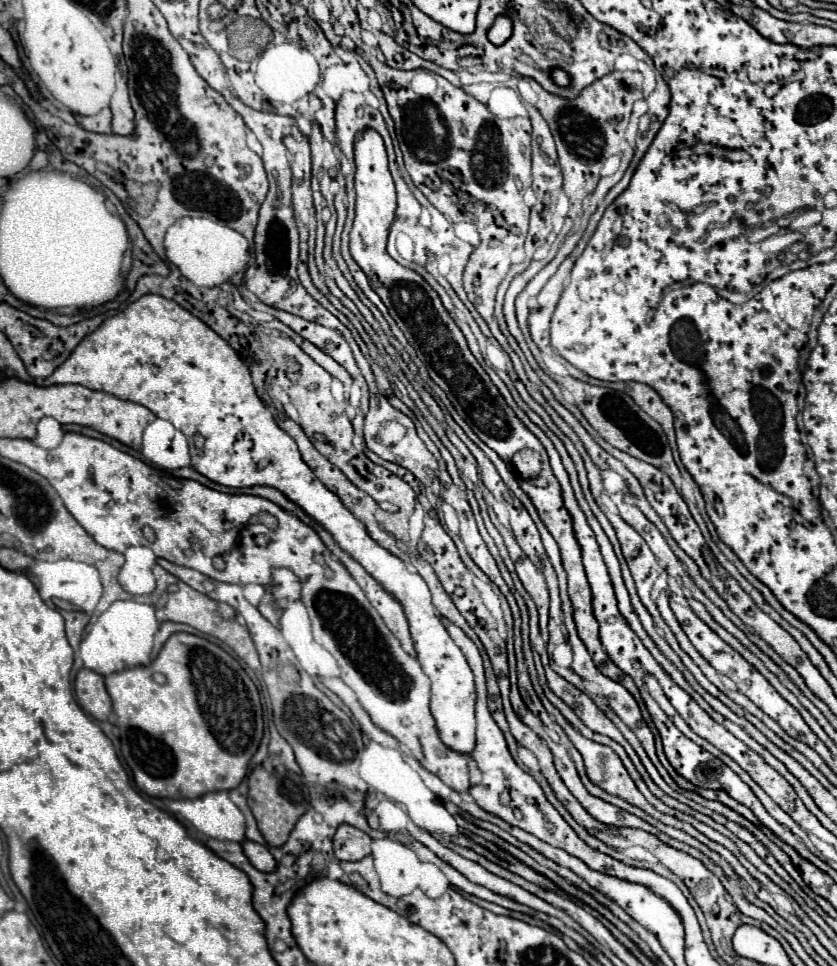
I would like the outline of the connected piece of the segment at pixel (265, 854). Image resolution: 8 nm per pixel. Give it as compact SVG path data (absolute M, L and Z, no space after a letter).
M246 840L242 844L242 848L244 848L244 854L248 856L248 860L252 862L252 866L258 868L260 872L272 872L272 868L276 868L276 860L266 846Z

